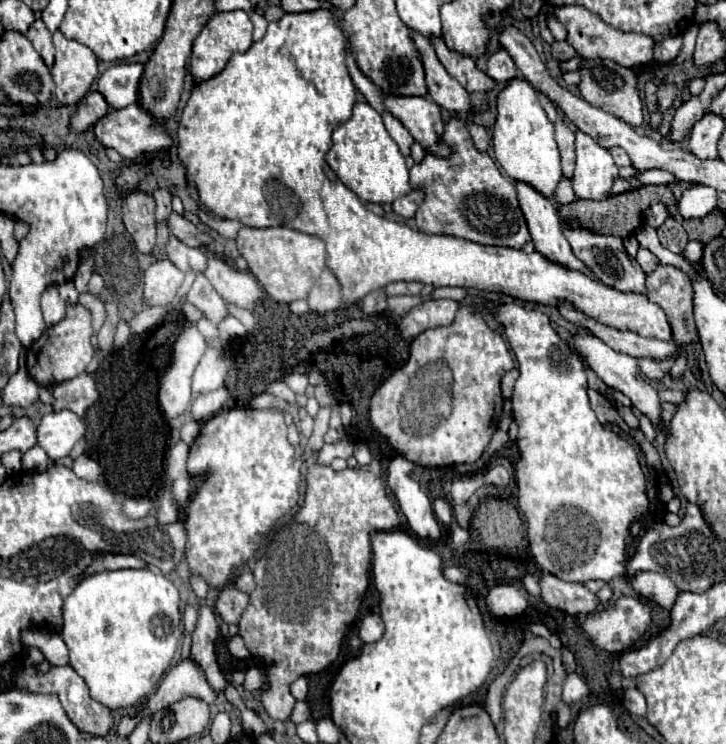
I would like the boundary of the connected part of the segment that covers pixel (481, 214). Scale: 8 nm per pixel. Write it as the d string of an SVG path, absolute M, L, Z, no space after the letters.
M453 116L445 120L443 144L451 148L449 156L439 158L427 152L425 158L409 170L411 188L419 188L425 194L415 214L417 228L425 234L445 234L477 244L521 248L531 236L517 202L515 184L501 176L487 152L475 148L461 118Z

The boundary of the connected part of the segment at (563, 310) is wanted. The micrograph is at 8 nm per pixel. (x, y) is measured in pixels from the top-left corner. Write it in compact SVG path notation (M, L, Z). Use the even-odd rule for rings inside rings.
M559 302L559 314L575 324L581 324L589 328L599 340L603 340L607 346L611 346L615 352L633 356L633 358L651 358L651 360L665 360L665 358L677 358L677 346L675 342L663 342L653 338L643 338L635 332L621 332L617 328L605 326L581 312L577 312L569 302Z

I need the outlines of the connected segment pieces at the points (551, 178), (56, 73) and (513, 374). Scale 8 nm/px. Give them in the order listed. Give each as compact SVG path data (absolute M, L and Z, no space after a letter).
M513 78L497 96L497 120L493 128L495 158L513 178L531 184L545 196L553 196L561 178L561 158L553 136L553 124L539 104L535 88L525 78Z
M63 32L53 34L55 64L51 76L57 84L55 98L61 104L77 104L91 88L97 78L97 58L81 42L69 40Z
M511 370L503 376L501 380L501 390L503 390L503 398L511 398L511 392L513 392L513 384L515 380L519 378L519 370Z

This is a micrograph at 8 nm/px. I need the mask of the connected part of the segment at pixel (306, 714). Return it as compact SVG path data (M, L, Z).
M297 702L297 704L295 704L295 710L293 710L293 714L291 714L291 720L293 720L295 724L301 724L301 722L307 722L309 718L311 718L311 712L309 712L307 704L305 704L305 702Z

